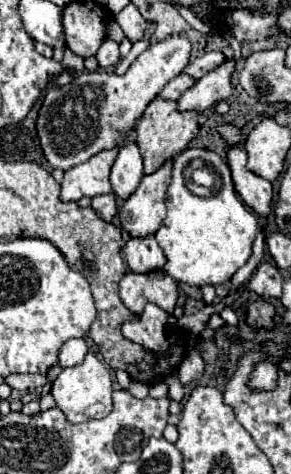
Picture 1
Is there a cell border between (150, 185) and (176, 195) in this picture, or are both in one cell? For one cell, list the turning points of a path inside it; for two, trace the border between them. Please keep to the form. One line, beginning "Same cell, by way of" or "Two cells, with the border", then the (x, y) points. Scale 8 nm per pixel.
Two cells, with the border (155, 235), (157, 233), (157, 230), (161, 227), (162, 221), (165, 220), (166, 216), (165, 196), (167, 193), (167, 188), (171, 183), (172, 160)

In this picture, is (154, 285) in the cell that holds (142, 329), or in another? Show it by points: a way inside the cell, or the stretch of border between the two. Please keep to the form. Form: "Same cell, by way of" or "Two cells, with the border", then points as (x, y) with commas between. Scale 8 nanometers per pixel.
Two cells, with the border (138, 317), (140, 317), (141, 314), (143, 314), (145, 306), (148, 303), (155, 303), (158, 307), (164, 307), (166, 311), (170, 313), (170, 318)

